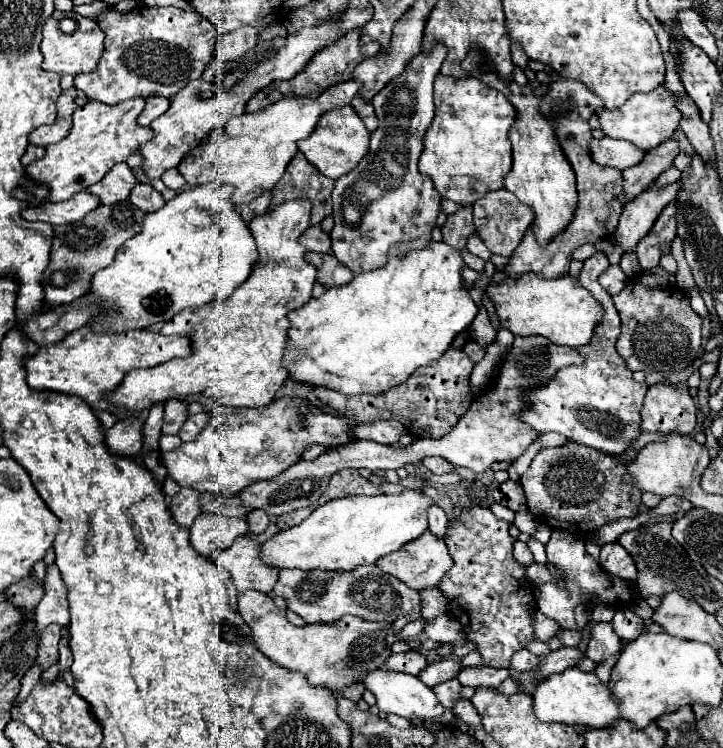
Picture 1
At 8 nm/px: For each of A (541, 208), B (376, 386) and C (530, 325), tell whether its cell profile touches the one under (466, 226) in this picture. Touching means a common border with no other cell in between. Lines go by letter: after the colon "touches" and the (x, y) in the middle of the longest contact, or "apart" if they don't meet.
A: apart
B: touches (451, 245)
C: apart

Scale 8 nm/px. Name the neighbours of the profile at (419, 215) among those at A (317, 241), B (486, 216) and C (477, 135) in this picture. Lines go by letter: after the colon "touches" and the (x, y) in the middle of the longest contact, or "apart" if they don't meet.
A: touches (330, 242)
B: apart
C: touches (423, 141)

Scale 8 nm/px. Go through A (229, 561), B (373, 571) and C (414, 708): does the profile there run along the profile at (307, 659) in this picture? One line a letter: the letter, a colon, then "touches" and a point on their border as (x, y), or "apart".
A: touches (253, 589)
B: touches (351, 615)
C: touches (369, 672)

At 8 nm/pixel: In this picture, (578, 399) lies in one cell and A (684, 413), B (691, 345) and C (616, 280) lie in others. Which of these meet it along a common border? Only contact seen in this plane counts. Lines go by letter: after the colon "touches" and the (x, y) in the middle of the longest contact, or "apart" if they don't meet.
A: touches (640, 410)
B: touches (619, 336)
C: touches (601, 285)

